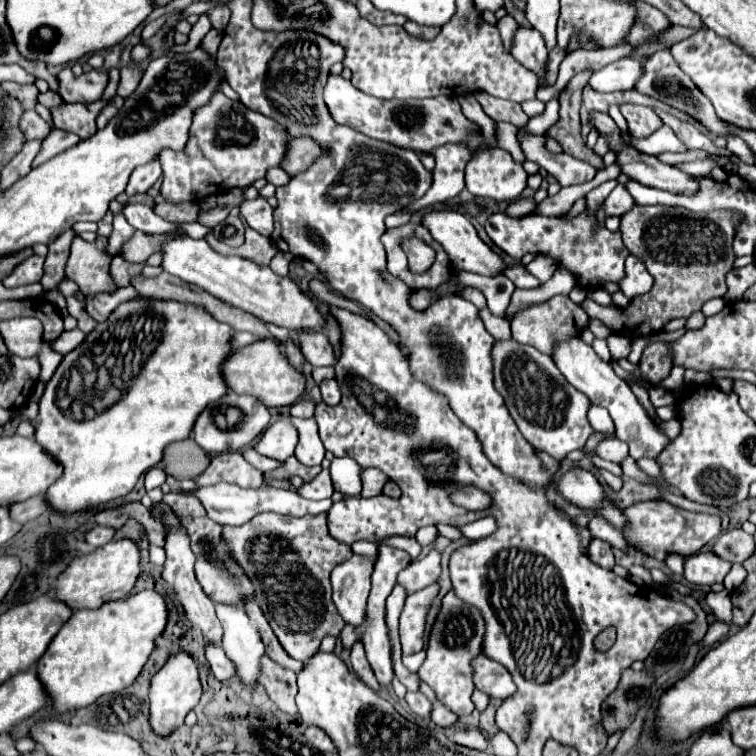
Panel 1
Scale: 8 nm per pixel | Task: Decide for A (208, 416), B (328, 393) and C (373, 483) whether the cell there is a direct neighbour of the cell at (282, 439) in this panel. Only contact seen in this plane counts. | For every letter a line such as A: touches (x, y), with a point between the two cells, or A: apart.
A: touches (263, 432)
B: apart
C: apart

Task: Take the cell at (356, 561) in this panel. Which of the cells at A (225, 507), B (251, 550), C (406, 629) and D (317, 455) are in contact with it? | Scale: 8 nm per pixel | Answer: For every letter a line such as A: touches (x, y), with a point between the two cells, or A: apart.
A: apart
B: touches (332, 589)
C: apart
D: apart

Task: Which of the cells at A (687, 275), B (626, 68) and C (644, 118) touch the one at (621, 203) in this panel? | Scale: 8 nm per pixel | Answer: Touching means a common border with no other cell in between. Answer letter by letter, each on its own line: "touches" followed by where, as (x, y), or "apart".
A: touches (627, 211)
B: apart
C: apart

